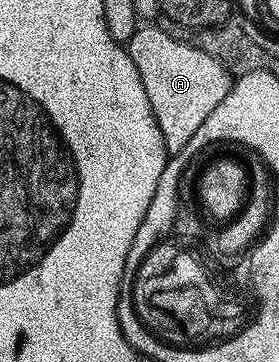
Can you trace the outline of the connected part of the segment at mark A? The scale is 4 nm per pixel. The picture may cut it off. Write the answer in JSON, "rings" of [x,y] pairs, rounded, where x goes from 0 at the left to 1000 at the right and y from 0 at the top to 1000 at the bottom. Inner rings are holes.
{"rings":[[[487,72],[477,102],[448,122],[491,202],[505,202],[505,235],[534,268],[548,323],[584,370],[602,420],[634,423],[677,401],[692,367],[720,356],[735,323],[806,279],[835,227],[817,177],[728,138],[695,116],[624,108],[570,75]]]}

